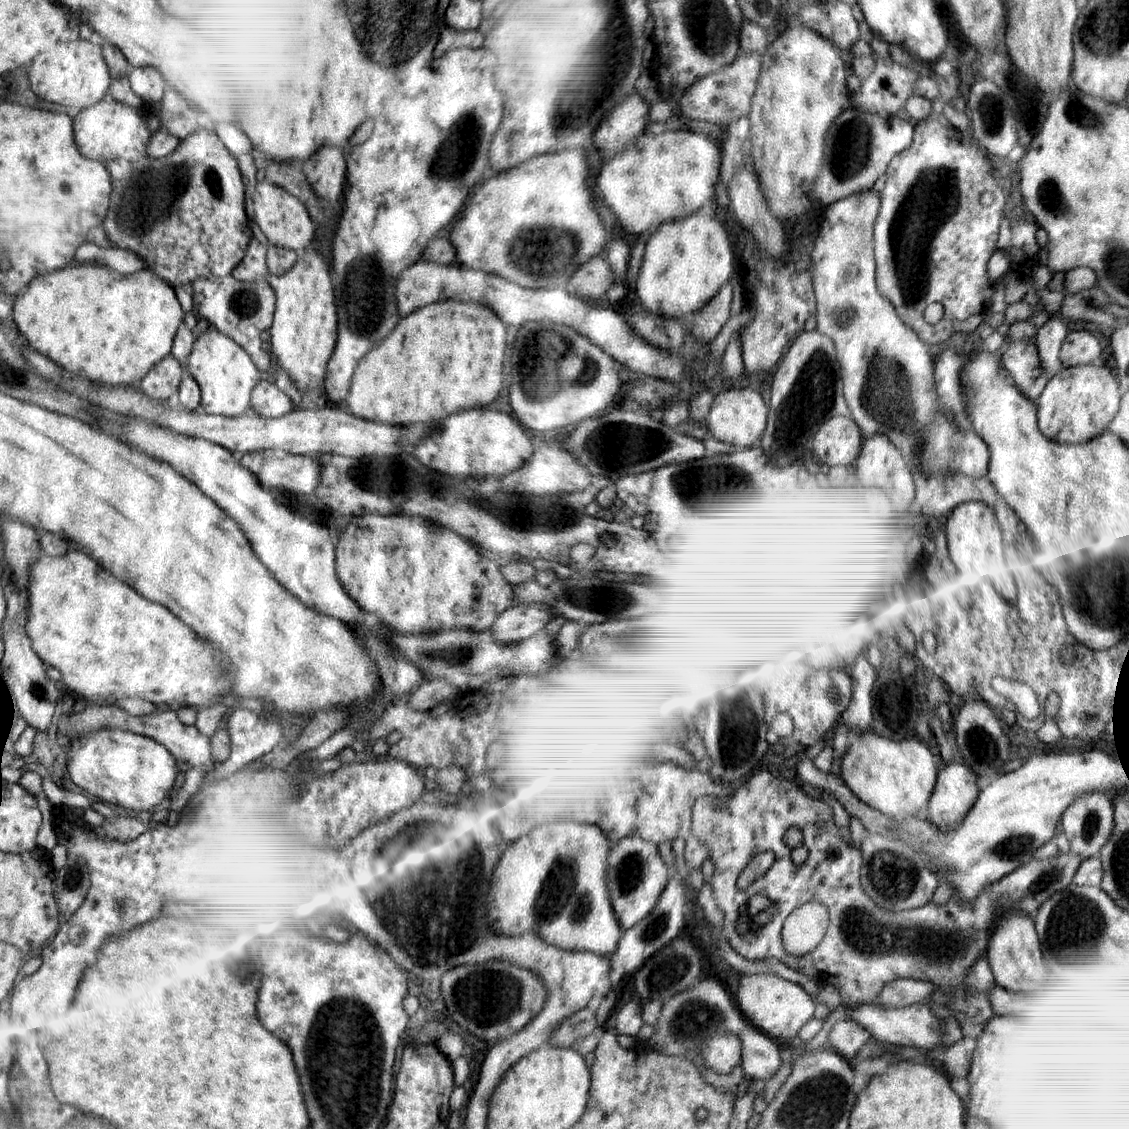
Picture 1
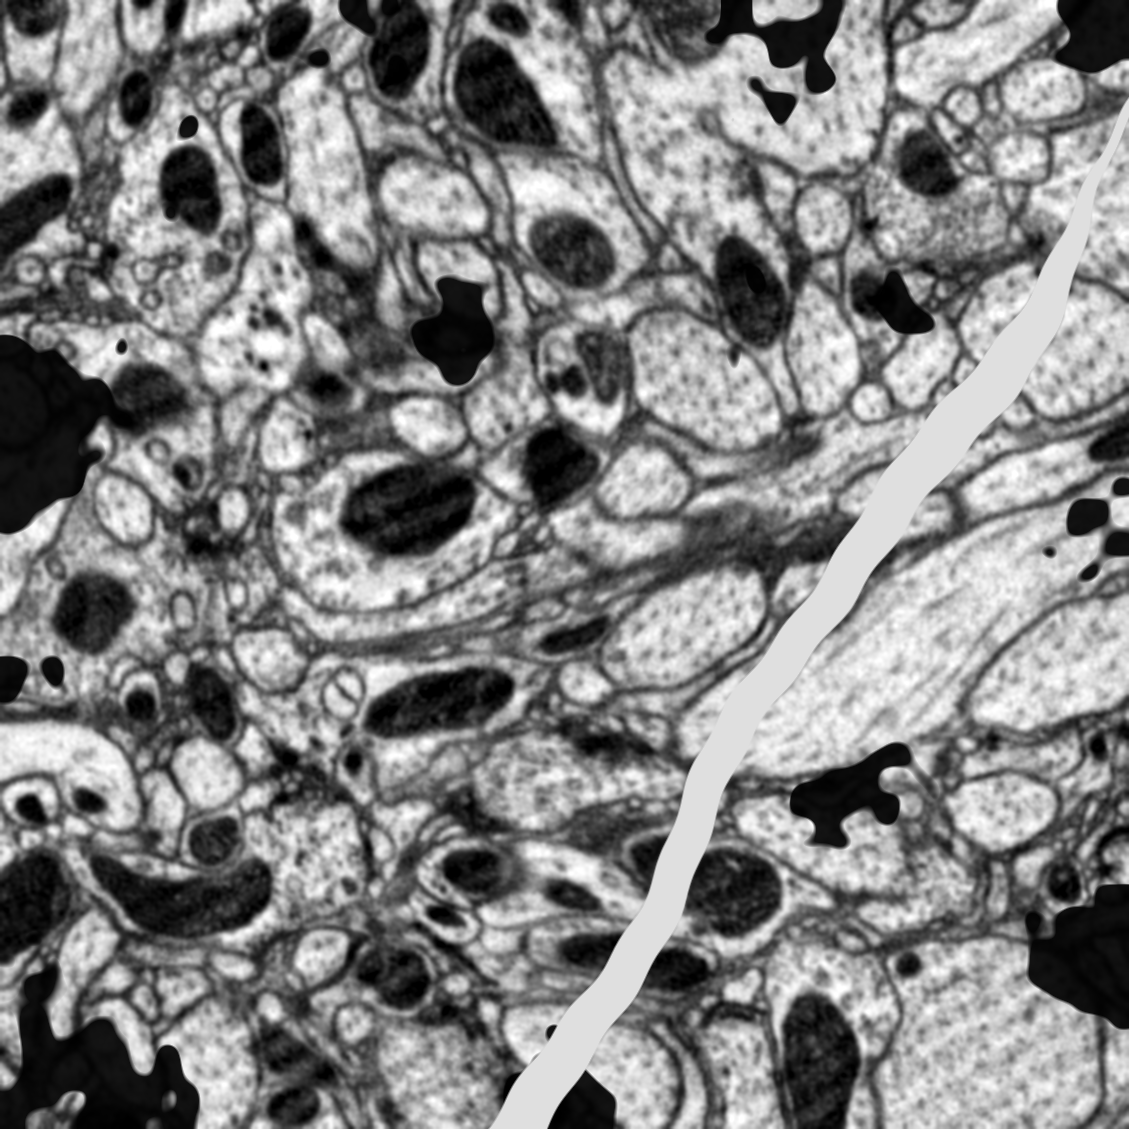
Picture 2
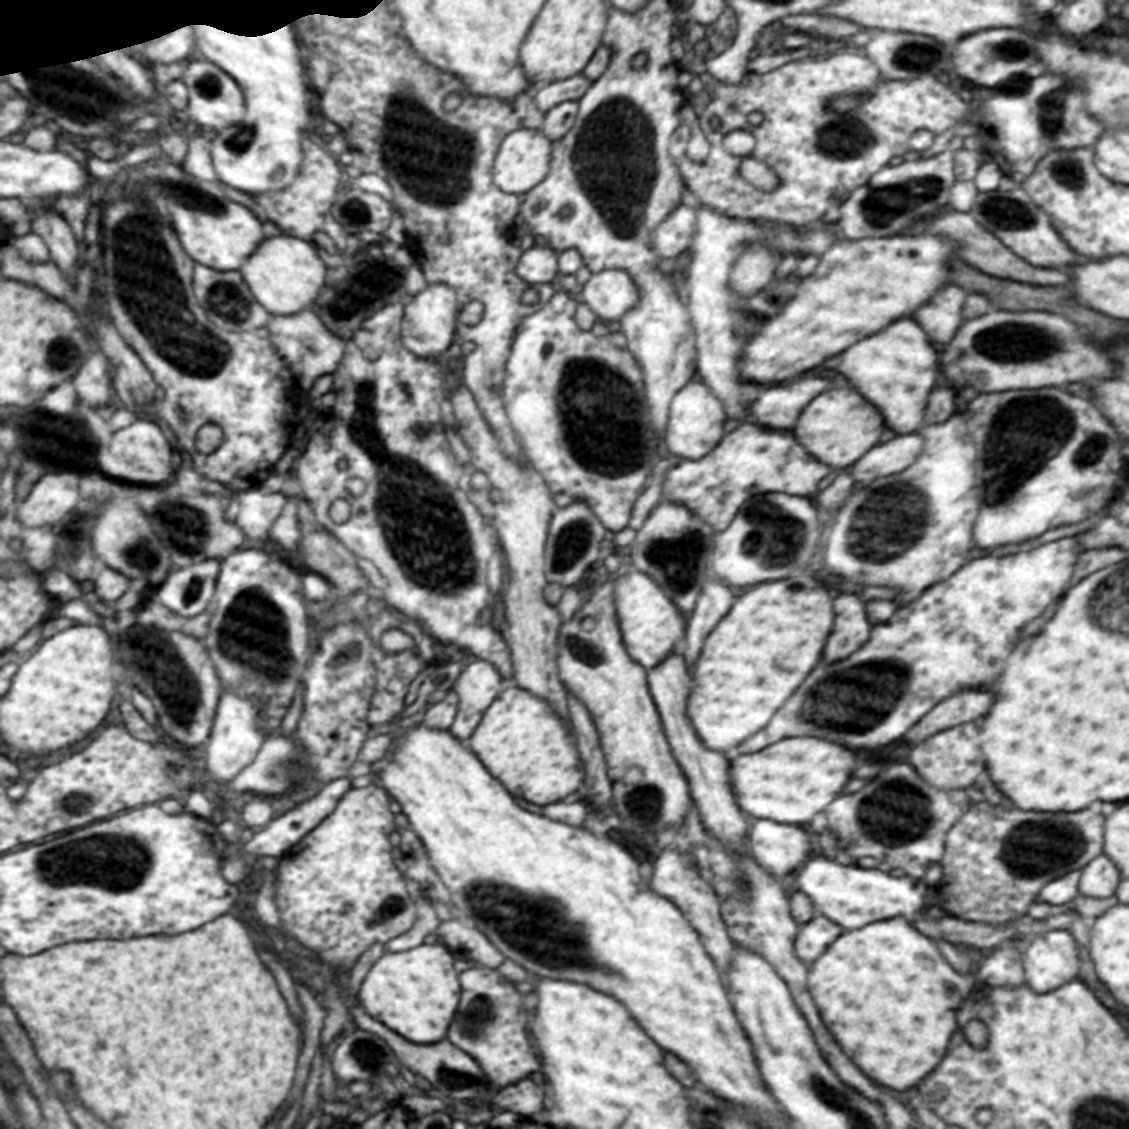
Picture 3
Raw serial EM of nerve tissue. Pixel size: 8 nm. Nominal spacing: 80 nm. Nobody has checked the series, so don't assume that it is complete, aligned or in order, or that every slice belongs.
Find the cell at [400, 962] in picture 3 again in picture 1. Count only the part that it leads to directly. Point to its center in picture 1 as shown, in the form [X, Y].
[129, 771]

